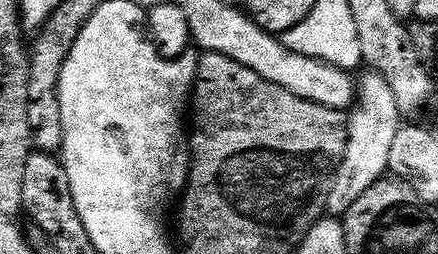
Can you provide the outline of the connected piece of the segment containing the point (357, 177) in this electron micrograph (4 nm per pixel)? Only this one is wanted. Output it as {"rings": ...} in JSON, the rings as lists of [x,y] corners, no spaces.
{"rings":[[[385,85],[379,86],[378,95],[368,96],[362,111],[357,111],[349,116],[351,124],[349,123],[348,127],[346,156],[342,167],[334,177],[334,188],[330,191],[326,202],[327,212],[334,217],[345,216],[346,212],[356,205],[356,201],[360,201],[360,197],[364,197],[364,193],[372,189],[372,185],[387,174],[390,165],[388,161],[390,142],[400,130],[400,124],[403,122],[401,119],[404,119],[403,112],[399,111],[396,105],[392,89],[388,89]]]}

